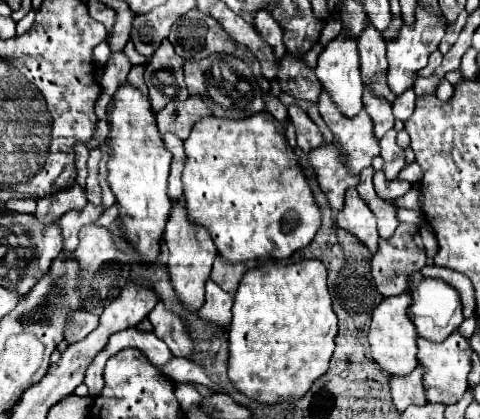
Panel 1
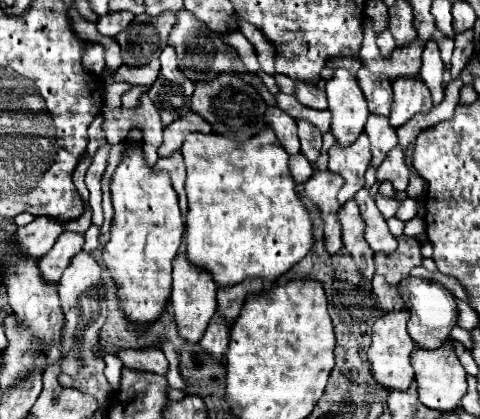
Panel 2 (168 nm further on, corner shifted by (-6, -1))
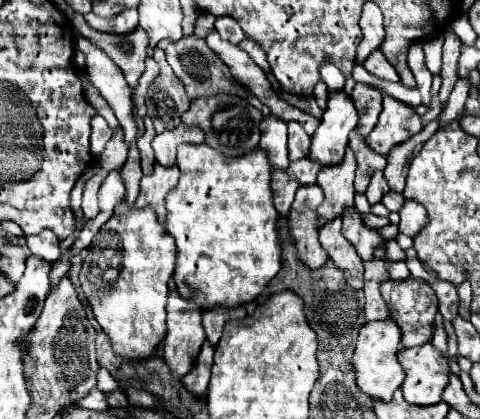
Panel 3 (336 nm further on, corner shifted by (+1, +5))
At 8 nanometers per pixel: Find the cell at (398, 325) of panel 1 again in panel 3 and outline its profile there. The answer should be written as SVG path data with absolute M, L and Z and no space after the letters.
M391 318L381 322L367 322L361 328L355 354L353 354L353 368L355 368L357 386L361 386L365 394L381 400L393 398L393 392L403 384L403 378L405 378L405 372L397 362L399 350L401 350L401 328Z

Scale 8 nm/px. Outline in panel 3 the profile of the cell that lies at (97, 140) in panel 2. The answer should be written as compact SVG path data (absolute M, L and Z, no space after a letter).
M99 114L93 116L91 128L93 128L93 132L91 132L91 154L93 154L93 158L99 158L111 139L113 131Z

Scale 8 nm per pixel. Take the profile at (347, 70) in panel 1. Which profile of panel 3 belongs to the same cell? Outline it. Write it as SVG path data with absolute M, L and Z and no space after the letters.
M329 92L327 108L323 112L321 124L311 138L313 160L319 160L323 166L341 162L345 146L349 142L349 132L357 126L357 110L353 100L343 92Z

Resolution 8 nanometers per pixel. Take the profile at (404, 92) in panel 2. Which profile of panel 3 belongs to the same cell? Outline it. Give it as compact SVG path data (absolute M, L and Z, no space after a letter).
M383 96L383 110L379 114L379 122L367 136L367 142L373 150L387 156L395 144L405 142L409 136L417 134L421 126L421 116L415 112L413 106Z

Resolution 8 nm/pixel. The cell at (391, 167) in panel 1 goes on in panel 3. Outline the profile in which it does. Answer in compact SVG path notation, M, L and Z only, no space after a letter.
M377 170L377 174L373 174L373 178L371 178L371 182L369 182L369 188L367 188L367 200L371 202L371 204L377 204L377 202L381 202L381 198L385 196L389 192L389 184L385 182L385 176L383 176L383 172L379 172Z

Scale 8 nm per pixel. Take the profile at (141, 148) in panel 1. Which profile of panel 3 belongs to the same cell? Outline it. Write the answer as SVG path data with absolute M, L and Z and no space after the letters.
M125 198L115 206L113 216L103 224L93 240L97 250L95 258L83 258L83 268L79 274L81 288L91 302L99 326L109 334L113 350L125 358L145 358L165 338L165 304L169 294L169 278L175 270L175 242L167 234L165 224L157 218L153 208L135 208L125 202Z

